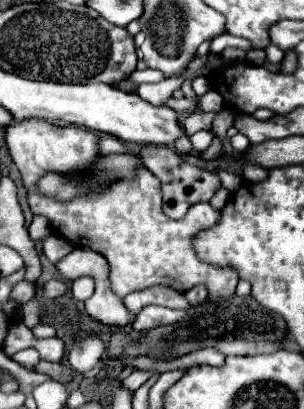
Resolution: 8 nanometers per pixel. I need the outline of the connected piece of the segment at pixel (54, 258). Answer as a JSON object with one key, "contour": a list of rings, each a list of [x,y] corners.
{"contour":[[[52,234],[52,236],[48,236],[48,238],[44,238],[44,256],[52,262],[52,264],[56,264],[58,260],[62,260],[66,254],[70,254],[72,250],[74,250],[74,244],[70,244],[70,240],[66,240],[66,238],[62,238],[62,236],[58,236],[58,234]]]}

